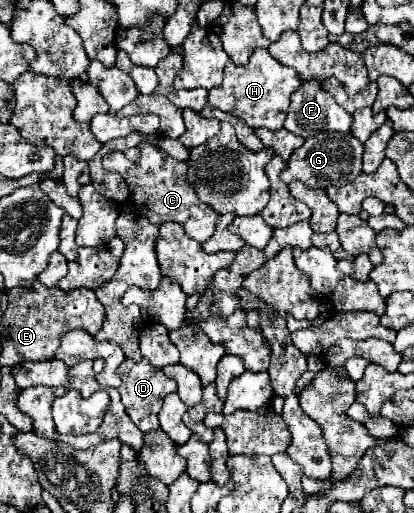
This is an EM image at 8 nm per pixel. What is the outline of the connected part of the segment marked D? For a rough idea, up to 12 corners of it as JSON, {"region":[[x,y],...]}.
{"region":[[124,360],[120,396],[130,420],[158,428],[164,396],[176,382],[148,360]]}

